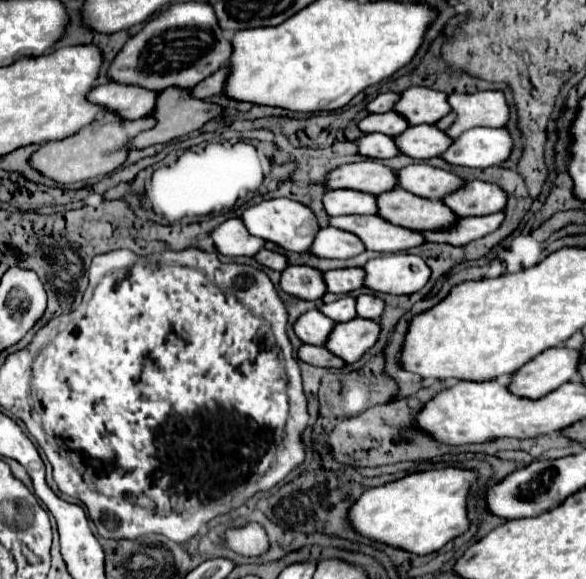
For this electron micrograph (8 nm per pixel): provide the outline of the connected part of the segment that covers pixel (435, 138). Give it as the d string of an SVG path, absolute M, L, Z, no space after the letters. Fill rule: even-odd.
M414 125L396 137L398 149L414 159L438 157L446 147L450 147L450 143L454 143L454 139L444 131L438 131L436 125Z

